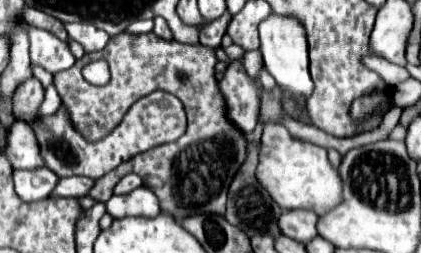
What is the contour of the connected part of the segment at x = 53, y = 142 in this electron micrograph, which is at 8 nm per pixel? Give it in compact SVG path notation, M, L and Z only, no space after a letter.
M157 90L137 100L129 108L121 124L97 144L89 144L81 138L81 134L69 124L69 116L67 116L67 110L63 110L63 106L57 114L47 116L47 122L41 118L33 128L41 146L41 156L45 158L45 164L49 170L53 170L57 176L89 176L97 180L103 174L117 168L127 158L133 158L135 154L141 154L145 150L151 150L155 146L175 142L177 138L181 138L185 134L187 120L185 120L185 110L179 98L175 98L169 92Z

